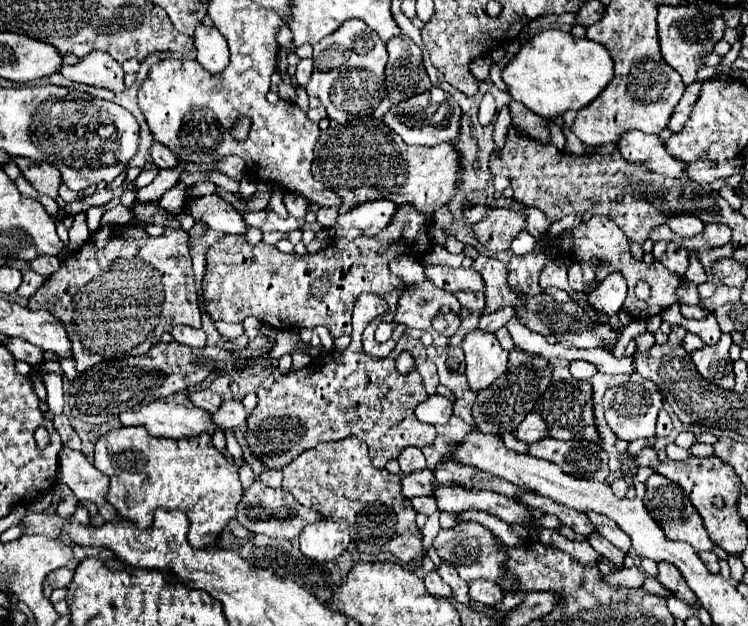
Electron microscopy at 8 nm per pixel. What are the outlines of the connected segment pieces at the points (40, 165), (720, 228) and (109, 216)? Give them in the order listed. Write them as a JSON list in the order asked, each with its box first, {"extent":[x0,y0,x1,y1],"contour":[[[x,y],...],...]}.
[{"extent":[15,157,61,199],"contour":[[[17,157],[15,163],[31,187],[35,187],[43,195],[49,195],[51,199],[57,197],[61,185],[61,173],[57,173],[53,165],[43,161],[27,161],[25,157]]]},{"extent":[703,223,731,247],"contour":[[[709,223],[705,225],[705,231],[703,231],[705,239],[709,245],[713,247],[721,247],[725,243],[731,241],[731,229],[727,225],[721,225],[721,223]]]},{"extent":[101,198,140,225],"contour":[[[136,198],[133,204],[129,207],[125,207],[121,204],[105,211],[103,219],[101,219],[101,225],[111,225],[111,223],[129,223],[133,221],[133,205],[139,203],[140,201]]]}]

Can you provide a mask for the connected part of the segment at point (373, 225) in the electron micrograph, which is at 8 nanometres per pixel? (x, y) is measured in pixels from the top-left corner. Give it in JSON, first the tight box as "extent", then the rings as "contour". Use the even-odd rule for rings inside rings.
{"extent":[335,201,397,241],"contour":[[[371,201],[357,205],[345,215],[339,215],[335,229],[335,235],[347,241],[353,241],[357,237],[375,237],[381,233],[387,225],[391,225],[391,219],[397,211],[397,205],[391,201]]]}

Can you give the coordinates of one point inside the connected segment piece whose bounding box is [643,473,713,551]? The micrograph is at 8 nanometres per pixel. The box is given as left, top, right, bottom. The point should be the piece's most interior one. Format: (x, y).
(666, 501)

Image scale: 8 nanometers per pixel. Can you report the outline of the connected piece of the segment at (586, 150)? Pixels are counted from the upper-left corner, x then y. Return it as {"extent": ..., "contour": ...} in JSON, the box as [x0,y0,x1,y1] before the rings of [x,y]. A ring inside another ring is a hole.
{"extent":[563,129,595,155],"contour":[[[563,129],[563,133],[565,133],[565,137],[567,137],[567,145],[565,145],[565,153],[575,153],[575,155],[589,155],[589,153],[593,153],[595,149],[593,147],[583,147],[583,143],[571,133],[571,129]]]}

